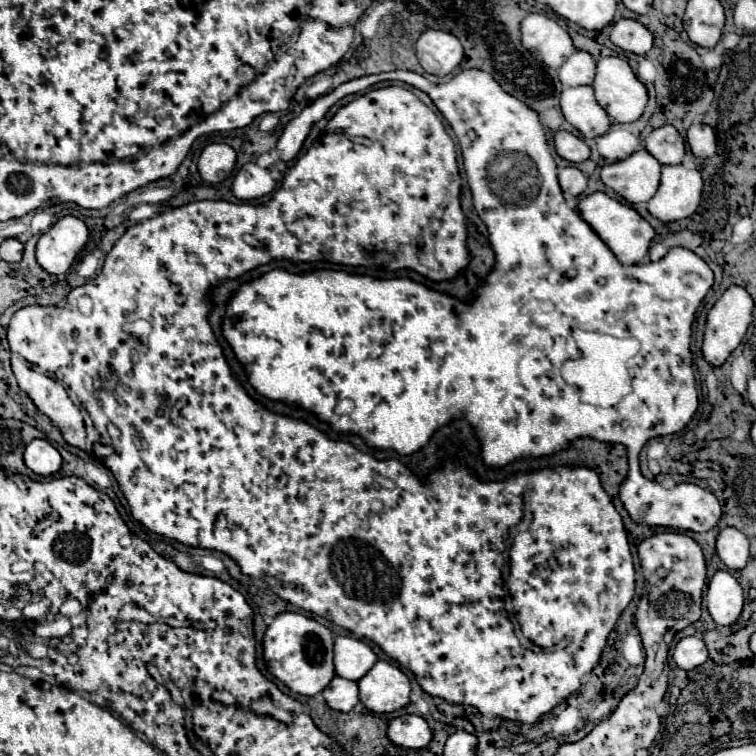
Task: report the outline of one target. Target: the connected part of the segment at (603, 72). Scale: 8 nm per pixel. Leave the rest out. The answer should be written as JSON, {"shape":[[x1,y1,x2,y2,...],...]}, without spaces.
{"shape":[[603,57,597,63,597,75,593,81,595,89,595,99,601,103,601,107,609,113,609,117,617,123,631,123,637,121,647,105,647,89,645,85,637,79,633,67,619,57]]}

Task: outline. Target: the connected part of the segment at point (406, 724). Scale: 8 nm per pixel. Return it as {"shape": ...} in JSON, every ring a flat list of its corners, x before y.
{"shape":[[401,715,389,723,389,739,407,749,423,749,433,739,433,731,421,715]]}

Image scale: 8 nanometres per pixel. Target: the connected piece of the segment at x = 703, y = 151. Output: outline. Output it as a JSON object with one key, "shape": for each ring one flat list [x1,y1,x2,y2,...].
{"shape":[[697,123,691,125,687,131,687,141,691,145,691,151,695,157,713,157,715,149,717,149,717,139,715,139,715,131,705,125,705,123]]}

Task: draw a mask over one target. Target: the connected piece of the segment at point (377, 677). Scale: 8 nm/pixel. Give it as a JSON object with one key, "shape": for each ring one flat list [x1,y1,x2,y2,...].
{"shape":[[377,661,371,671,359,679,359,699,373,713,391,713,409,705,411,681,389,661]]}

